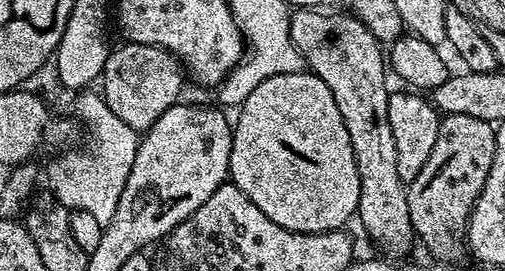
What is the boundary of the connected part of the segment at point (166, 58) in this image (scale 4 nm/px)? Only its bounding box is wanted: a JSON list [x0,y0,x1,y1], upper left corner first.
[99,43,183,131]

